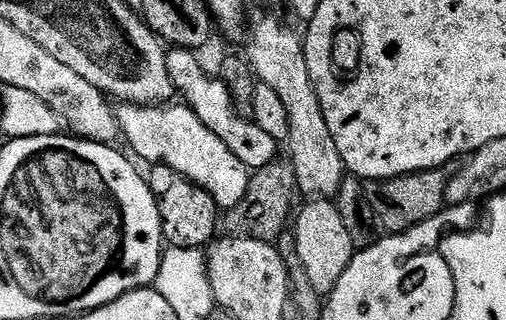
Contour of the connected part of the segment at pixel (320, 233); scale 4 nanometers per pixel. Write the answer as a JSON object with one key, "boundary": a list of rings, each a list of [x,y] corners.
{"boundary":[[[312,199],[308,203],[295,216],[295,220],[297,218],[297,226],[293,228],[295,247],[314,290],[319,295],[326,296],[331,294],[344,275],[357,252],[357,247],[353,245],[349,230],[342,223],[341,214],[332,201]]]}

